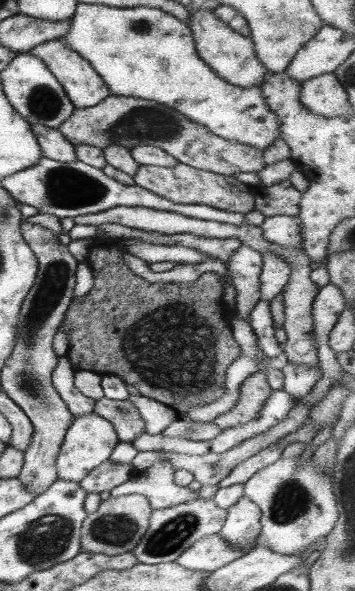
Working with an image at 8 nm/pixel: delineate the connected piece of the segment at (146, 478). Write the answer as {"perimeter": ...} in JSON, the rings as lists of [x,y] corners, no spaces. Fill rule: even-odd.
{"perimeter":[[[159,461],[146,468],[137,478],[110,490],[117,498],[125,494],[142,494],[153,509],[175,506],[198,498],[198,490],[179,486],[174,481],[174,468],[169,461]]]}

